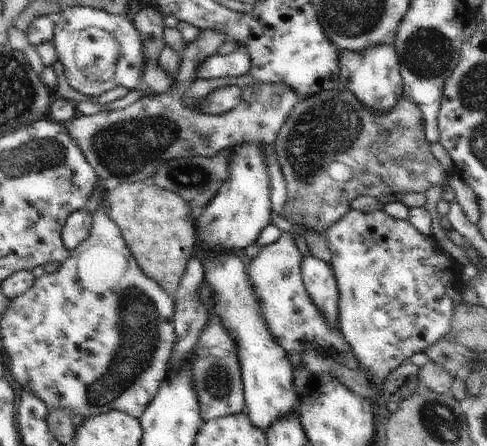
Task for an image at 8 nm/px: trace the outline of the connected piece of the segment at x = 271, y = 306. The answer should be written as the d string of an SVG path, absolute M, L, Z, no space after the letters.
M299 229L282 231L275 242L260 248L257 256L246 259L248 277L260 304L260 315L268 322L269 332L289 354L289 352L332 350L350 351L339 328L331 329L317 305L311 300L302 277L302 260L295 245L295 235Z

